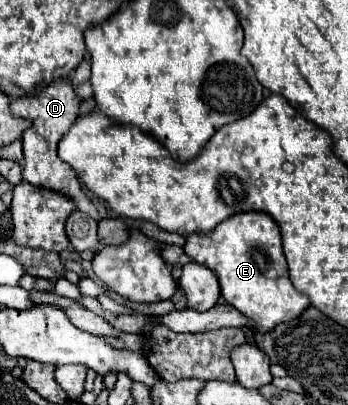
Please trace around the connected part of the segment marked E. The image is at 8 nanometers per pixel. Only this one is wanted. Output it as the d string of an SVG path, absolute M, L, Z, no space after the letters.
M265 212L233 214L219 222L211 234L195 232L187 236L185 254L217 274L223 298L251 318L259 332L267 332L279 322L297 318L309 306L309 298L297 292L289 280L279 226Z

